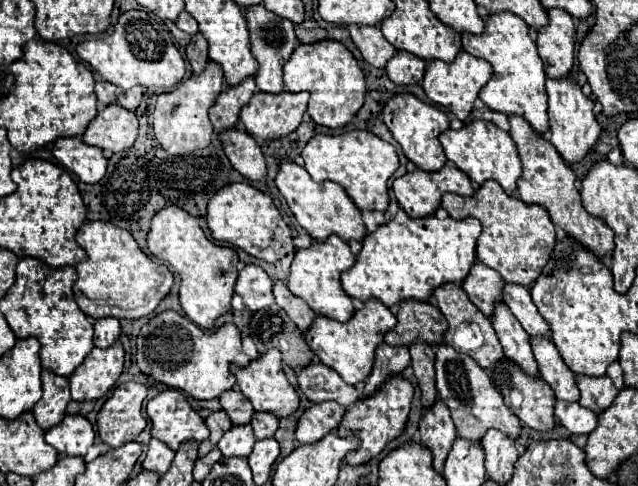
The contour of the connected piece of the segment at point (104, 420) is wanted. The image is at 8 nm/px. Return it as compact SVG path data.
M124 382L114 390L96 420L102 442L110 448L118 448L134 440L146 428L146 420L142 416L142 402L146 394L148 388L140 382Z

